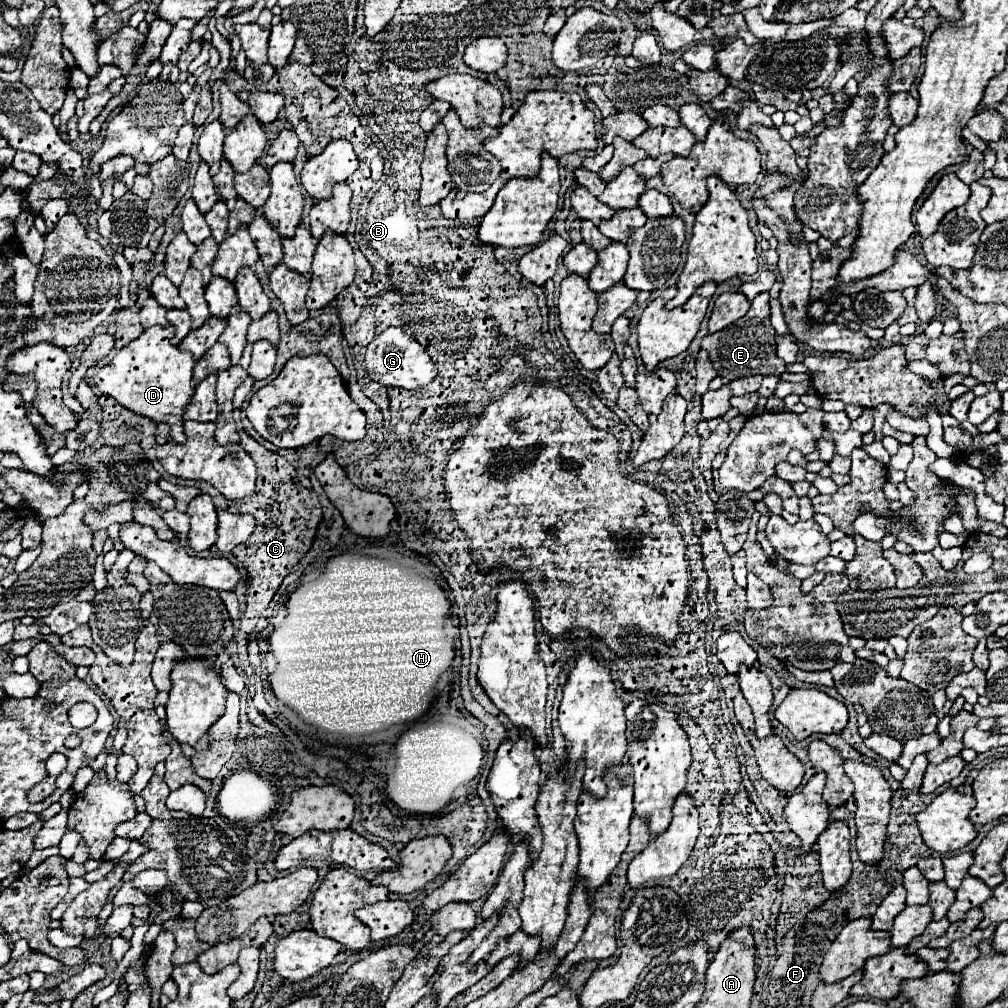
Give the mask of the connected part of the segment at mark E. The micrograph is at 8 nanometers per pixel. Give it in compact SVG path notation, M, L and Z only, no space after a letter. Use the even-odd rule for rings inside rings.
M768 292L756 296L752 300L750 310L746 312L744 318L740 318L740 322L734 322L732 326L728 326L720 332L708 334L702 340L702 348L708 350L714 370L726 382L736 380L740 376L752 376L752 374L762 374L762 376L776 374L776 376L780 376L784 372L782 368L786 364L776 356L776 330L770 324L770 304L768 302L770 302ZM768 368L772 368L772 372ZM774 370L780 370L780 372L774 372Z

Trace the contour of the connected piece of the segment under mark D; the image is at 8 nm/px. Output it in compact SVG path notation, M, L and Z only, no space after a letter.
M152 326L146 328L136 340L124 346L110 364L96 370L92 382L102 394L112 396L124 408L136 414L148 416L154 422L166 422L170 426L170 436L176 442L184 442L184 412L194 394L192 368L194 356L182 352L170 340L174 336L174 326Z

